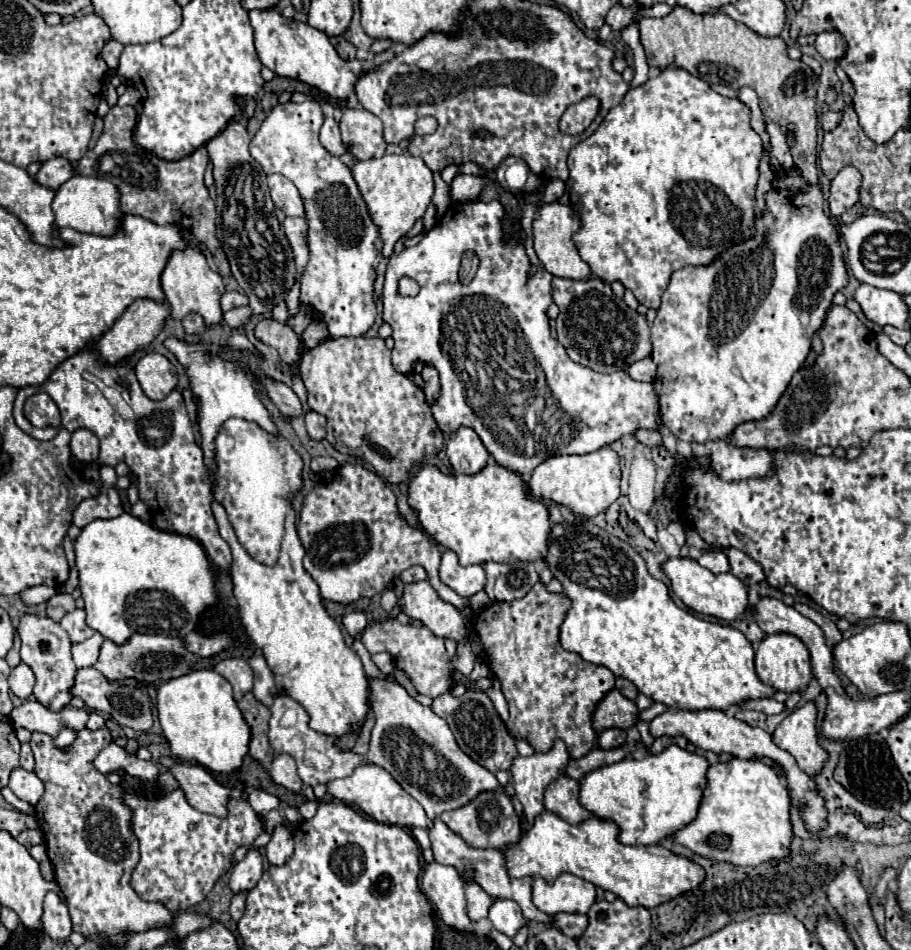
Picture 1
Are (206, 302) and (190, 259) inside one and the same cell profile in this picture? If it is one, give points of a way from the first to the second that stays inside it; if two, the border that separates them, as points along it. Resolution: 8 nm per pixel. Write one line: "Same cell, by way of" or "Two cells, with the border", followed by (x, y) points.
Same cell, by way of (202, 280)

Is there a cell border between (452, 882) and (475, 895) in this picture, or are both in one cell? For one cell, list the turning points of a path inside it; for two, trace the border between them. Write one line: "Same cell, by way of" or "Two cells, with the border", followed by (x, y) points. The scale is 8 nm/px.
Two cells, with the border (466, 881), (464, 887), (465, 898), (467, 901), (466, 909), (468, 917), (471, 919), (472, 922)

